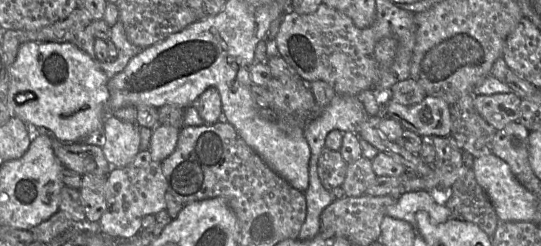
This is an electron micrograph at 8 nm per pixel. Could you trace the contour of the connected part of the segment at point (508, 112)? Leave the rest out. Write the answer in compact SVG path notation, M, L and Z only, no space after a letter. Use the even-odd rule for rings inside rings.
M513 91L473 95L473 103L478 114L496 130L503 129L510 122L516 122L520 114L521 98Z

